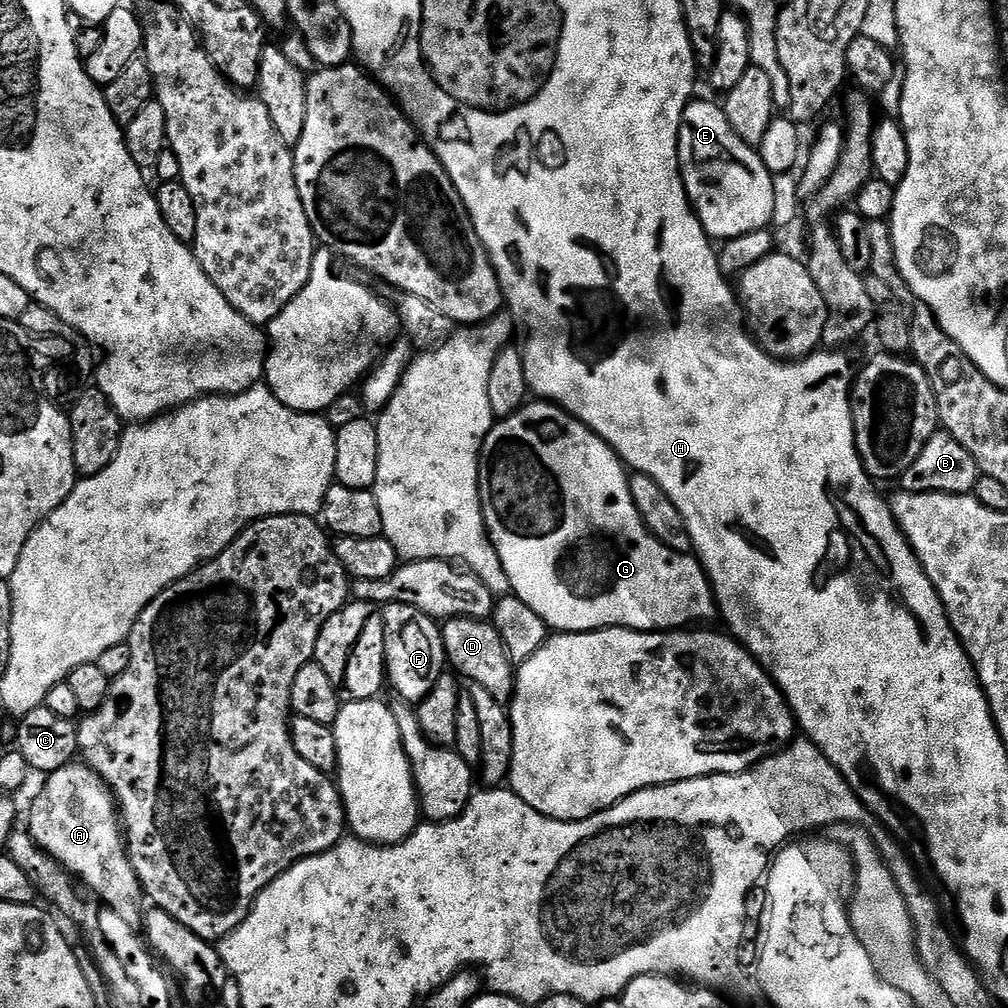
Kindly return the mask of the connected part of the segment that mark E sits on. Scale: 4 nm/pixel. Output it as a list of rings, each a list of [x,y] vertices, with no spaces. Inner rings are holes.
[[[696,98],[686,106],[680,123],[680,173],[688,200],[709,237],[720,242],[733,240],[742,234],[767,229],[772,224],[774,177],[766,170],[759,151],[746,146],[746,142],[734,134],[734,126],[730,126],[719,103],[711,104],[708,100]]]

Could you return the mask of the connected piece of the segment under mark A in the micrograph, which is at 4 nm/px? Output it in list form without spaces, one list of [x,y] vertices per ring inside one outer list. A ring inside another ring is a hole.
[[[83,762],[67,764],[45,780],[48,781],[37,794],[26,825],[33,842],[56,859],[103,907],[112,908],[126,922],[139,925],[146,897],[128,857],[122,816],[112,789]]]

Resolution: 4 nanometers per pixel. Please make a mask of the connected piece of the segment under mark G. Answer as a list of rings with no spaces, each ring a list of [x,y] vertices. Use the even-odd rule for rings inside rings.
[[[551,402],[525,403],[513,416],[504,420],[496,420],[486,434],[484,445],[480,451],[480,505],[484,515],[484,525],[488,527],[488,536],[496,547],[498,558],[502,558],[502,566],[506,570],[506,578],[510,582],[512,592],[548,623],[549,629],[562,632],[599,632],[601,628],[633,628],[635,632],[671,632],[684,630],[695,620],[708,620],[717,615],[716,598],[712,585],[708,583],[708,573],[701,566],[695,555],[683,556],[658,542],[650,534],[648,527],[642,522],[638,510],[634,506],[634,498],[630,498],[628,485],[629,473],[623,460],[607,442],[593,434],[581,420],[576,420],[563,408]]]

